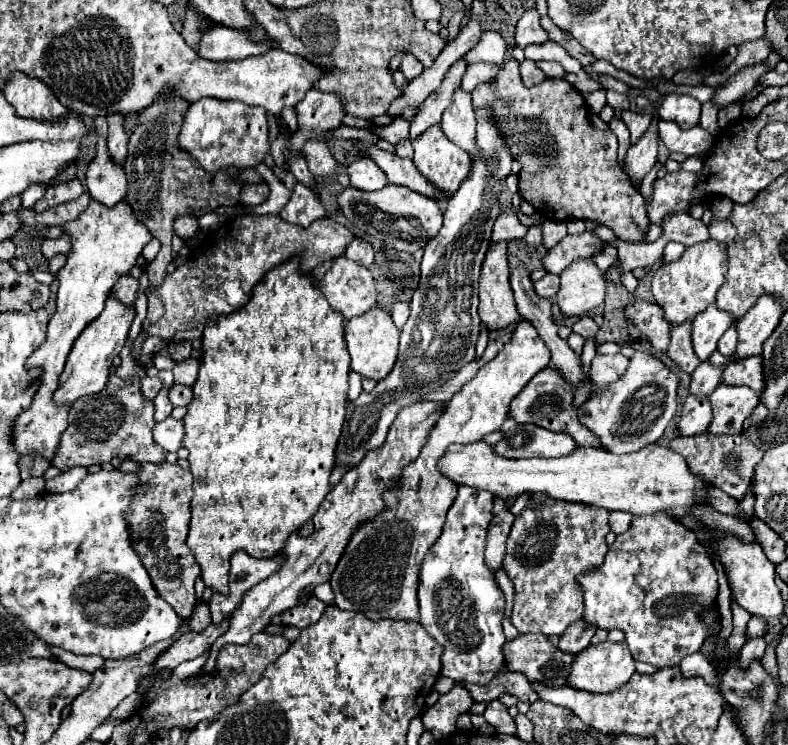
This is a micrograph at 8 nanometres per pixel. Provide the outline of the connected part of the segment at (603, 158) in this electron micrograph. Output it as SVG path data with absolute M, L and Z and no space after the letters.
M510 58L498 70L496 80L482 82L472 92L474 110L480 106L492 106L496 110L496 118L500 118L500 134L504 134L504 142L512 146L512 158L520 162L522 170L518 174L518 192L520 196L532 204L540 212L552 212L554 220L598 220L600 224L612 228L620 240L638 242L648 230L648 214L644 198L634 190L628 174L620 170L616 162L618 140L614 132L598 130L590 124L588 106L578 90L566 80L544 80L538 86L524 86L518 62Z

